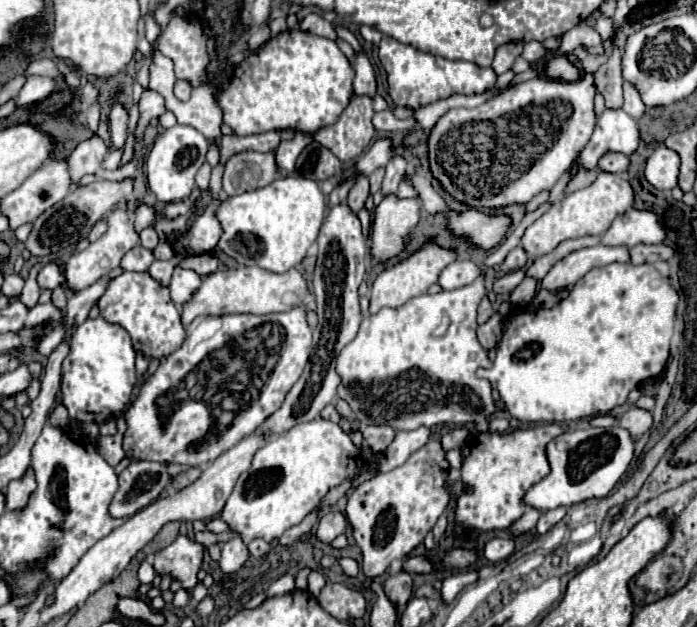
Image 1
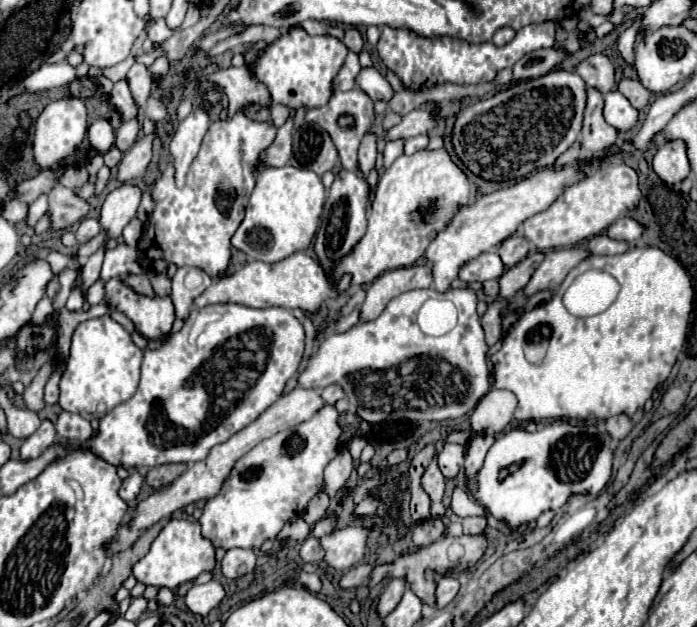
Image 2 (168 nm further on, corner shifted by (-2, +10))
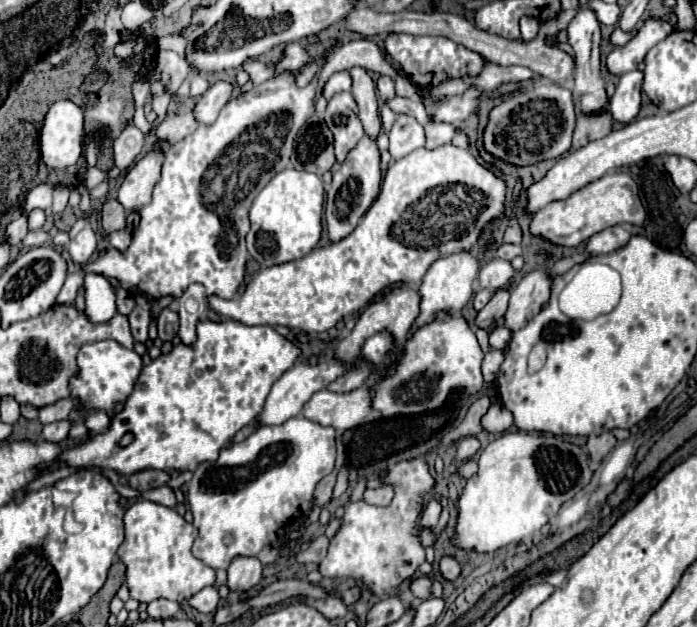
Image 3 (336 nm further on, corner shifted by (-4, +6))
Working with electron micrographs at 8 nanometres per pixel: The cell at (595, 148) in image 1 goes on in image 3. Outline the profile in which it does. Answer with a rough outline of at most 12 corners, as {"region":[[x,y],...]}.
{"region":[[640,69],[620,77],[610,113],[630,123],[640,111]]}

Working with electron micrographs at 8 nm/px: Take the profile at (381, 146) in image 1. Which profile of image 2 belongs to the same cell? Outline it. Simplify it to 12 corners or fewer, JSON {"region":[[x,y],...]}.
{"region":[[416,109],[386,129],[386,141],[410,139],[428,133],[434,117]]}

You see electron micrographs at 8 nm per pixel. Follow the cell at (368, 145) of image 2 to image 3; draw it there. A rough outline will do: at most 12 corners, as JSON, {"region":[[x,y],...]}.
{"region":[[350,69],[360,121],[372,139],[382,129],[376,85],[368,71]]}

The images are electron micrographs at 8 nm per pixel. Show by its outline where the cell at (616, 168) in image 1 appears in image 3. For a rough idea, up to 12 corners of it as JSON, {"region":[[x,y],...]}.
{"region":[[590,9],[568,23],[578,111],[606,107],[600,23]]}

